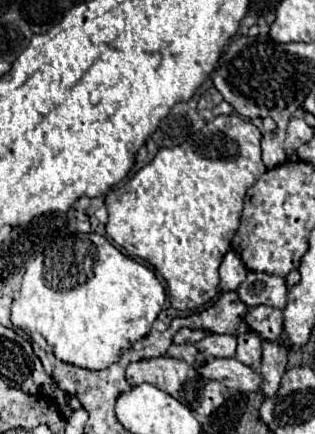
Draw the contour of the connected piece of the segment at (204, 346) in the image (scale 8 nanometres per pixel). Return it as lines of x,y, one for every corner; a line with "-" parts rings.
207,335
205,339
195,343
197,351
207,359
207,357
233,357
237,339
233,335

